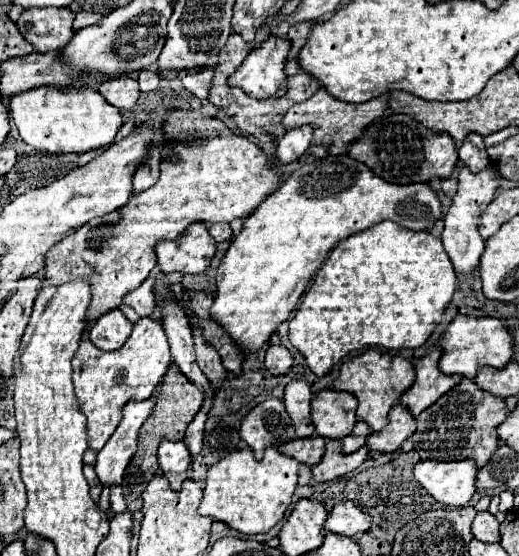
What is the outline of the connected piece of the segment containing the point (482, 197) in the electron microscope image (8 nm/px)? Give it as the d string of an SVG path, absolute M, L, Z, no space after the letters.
M461 165L457 195L453 197L453 203L445 215L445 229L441 235L443 247L455 267L455 273L459 279L471 277L471 273L477 269L477 261L485 247L485 241L477 233L477 221L479 221L481 213L487 209L487 205L493 201L495 191L499 187L501 187L501 177L493 169L483 169L481 173L471 173L465 165Z

